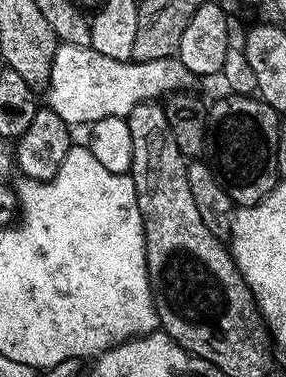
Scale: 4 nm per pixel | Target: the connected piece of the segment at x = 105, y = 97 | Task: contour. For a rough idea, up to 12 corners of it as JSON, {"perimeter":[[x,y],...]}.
{"perimeter":[[58,44],[43,101],[66,125],[128,118],[188,90],[176,56]]}

